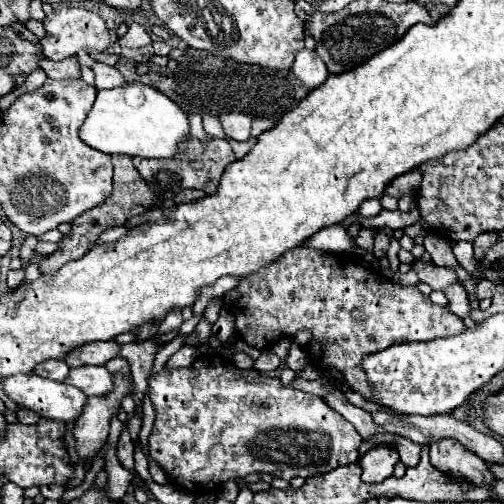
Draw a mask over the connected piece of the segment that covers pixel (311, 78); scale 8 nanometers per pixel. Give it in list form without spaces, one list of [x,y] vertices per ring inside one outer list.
[[[307,48],[297,52],[295,64],[293,64],[293,74],[307,90],[321,86],[329,76],[325,62],[317,56],[315,50],[307,50]]]

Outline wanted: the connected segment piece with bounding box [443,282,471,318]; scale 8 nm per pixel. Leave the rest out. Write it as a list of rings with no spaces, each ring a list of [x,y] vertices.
[[[459,282],[447,286],[443,294],[445,294],[447,306],[453,310],[453,314],[457,314],[459,318],[463,318],[463,316],[469,314],[471,308],[467,308],[467,292],[465,292],[465,288]]]

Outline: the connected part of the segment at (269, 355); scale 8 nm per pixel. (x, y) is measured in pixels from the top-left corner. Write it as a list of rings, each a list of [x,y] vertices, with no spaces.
[[[263,350],[261,356],[255,362],[255,370],[263,370],[265,372],[265,370],[277,370],[277,368],[279,368],[277,354],[271,352],[271,350]]]

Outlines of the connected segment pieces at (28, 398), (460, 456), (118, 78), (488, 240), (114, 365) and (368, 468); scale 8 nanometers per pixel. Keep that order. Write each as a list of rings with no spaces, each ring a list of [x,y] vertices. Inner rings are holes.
[[[15,374],[15,376],[9,376],[9,378],[3,378],[3,390],[21,408],[33,410],[39,416],[51,418],[51,420],[69,422],[69,420],[73,420],[81,414],[81,410],[87,402],[87,398],[85,398],[85,394],[81,394],[81,390],[67,386],[63,382],[49,382],[47,378],[41,378],[37,374]]]
[[[441,440],[437,446],[431,446],[431,464],[449,476],[465,476],[477,486],[491,486],[495,482],[489,466],[453,440]]]
[[[97,62],[93,72],[95,72],[97,90],[101,90],[101,88],[117,88],[117,86],[125,84],[125,78],[117,68],[111,68],[111,66],[105,66],[105,64]]]
[[[485,232],[485,234],[479,234],[473,242],[473,248],[475,248],[475,260],[483,260],[487,250],[499,240],[499,232]]]
[[[116,357],[114,359],[111,359],[105,364],[105,367],[112,373],[122,373],[123,375],[127,376],[129,378],[129,381],[131,382],[130,386],[130,394],[133,391],[133,380],[131,378],[130,373],[130,367],[126,359],[119,359],[121,357]]]
[[[379,444],[373,446],[359,462],[363,468],[363,482],[371,484],[393,476],[393,466],[399,462],[399,454],[395,446]]]

